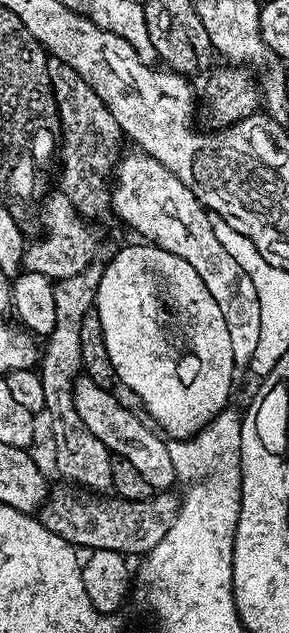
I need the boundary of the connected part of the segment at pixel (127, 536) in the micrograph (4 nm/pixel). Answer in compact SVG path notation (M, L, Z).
M160 490L144 500L112 498L109 504L104 500L91 504L88 500L75 500L72 496L63 496L62 493L53 491L44 501L38 518L47 528L54 530L54 534L66 538L73 546L85 544L88 550L105 548L123 552L128 558L143 557L154 550L154 546L166 538L166 530L174 526L180 500L172 497L172 494L171 491Z

